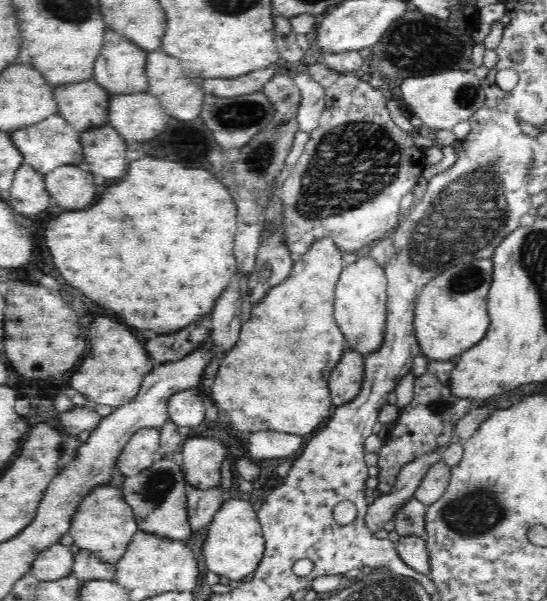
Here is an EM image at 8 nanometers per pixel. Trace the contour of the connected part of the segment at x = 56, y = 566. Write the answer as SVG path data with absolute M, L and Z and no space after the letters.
M54 543L36 555L31 562L29 573L39 581L62 578L71 572L73 556L69 546Z

